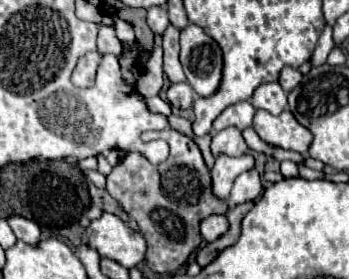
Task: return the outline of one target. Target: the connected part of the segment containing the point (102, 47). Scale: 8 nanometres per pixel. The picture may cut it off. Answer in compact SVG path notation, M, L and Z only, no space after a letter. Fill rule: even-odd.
M99 27L99 37L97 37L97 53L103 55L103 53L113 53L113 55L121 55L123 51L123 45L121 41L117 39L115 35L115 29L113 27Z

